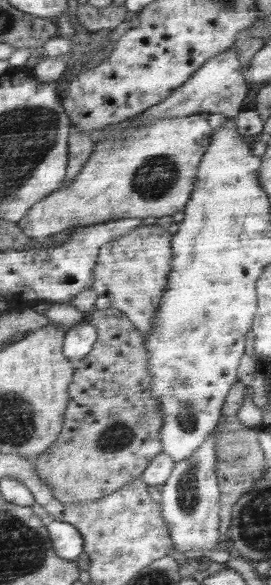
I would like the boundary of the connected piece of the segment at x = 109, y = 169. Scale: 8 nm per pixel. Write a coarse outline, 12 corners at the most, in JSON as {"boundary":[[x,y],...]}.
{"boundary":[[196,113],[93,146],[16,223],[64,230],[185,210],[213,127]]}

